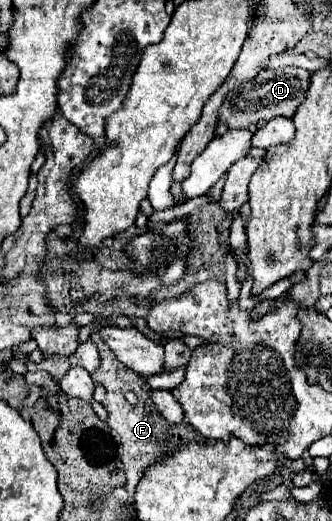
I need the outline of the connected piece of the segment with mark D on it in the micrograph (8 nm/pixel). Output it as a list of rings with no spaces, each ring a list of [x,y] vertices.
[[[286,66],[278,70],[262,70],[256,78],[244,82],[242,86],[234,88],[220,110],[218,122],[230,126],[230,128],[248,128],[250,124],[256,124],[258,120],[272,120],[276,116],[292,118],[296,108],[302,104],[306,90],[310,84],[310,72],[296,66]]]

